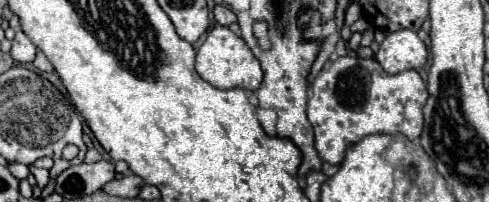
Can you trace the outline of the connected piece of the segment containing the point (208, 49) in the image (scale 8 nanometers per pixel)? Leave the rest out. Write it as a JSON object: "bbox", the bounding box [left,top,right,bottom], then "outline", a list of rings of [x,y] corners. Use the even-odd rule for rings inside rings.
{"bbox":[196,26,264,92],"outline":[[[214,26],[206,40],[202,42],[202,46],[196,52],[196,72],[210,82],[216,88],[228,90],[228,88],[242,88],[246,92],[254,92],[258,90],[258,86],[262,84],[264,72],[262,66],[258,62],[258,58],[252,54],[252,50],[248,48],[248,44],[236,36],[230,28],[224,26]]]}

